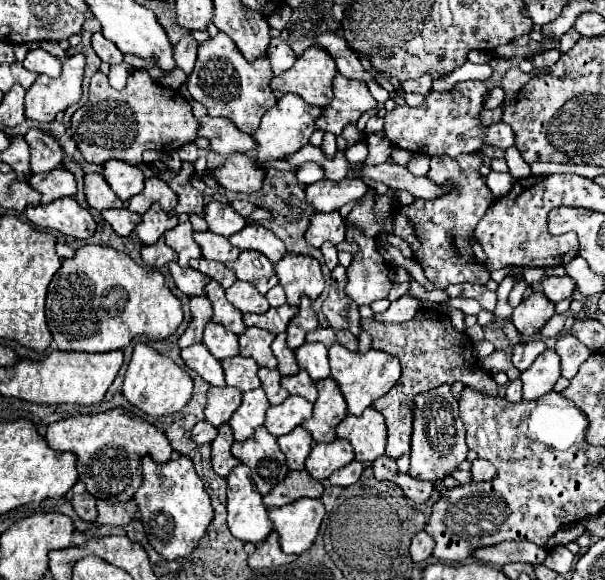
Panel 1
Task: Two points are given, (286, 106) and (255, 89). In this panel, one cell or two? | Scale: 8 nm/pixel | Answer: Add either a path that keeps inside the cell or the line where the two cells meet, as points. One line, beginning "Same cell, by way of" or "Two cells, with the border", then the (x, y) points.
Two cells, with the border (253, 136), (259, 128), (263, 115), (275, 105), (276, 101)

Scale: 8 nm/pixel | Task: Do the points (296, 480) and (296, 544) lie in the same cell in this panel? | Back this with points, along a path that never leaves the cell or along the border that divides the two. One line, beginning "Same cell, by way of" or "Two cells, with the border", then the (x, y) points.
Two cells, with the border (268, 510), (273, 507), (282, 507), (288, 505), (289, 503), (297, 502), (297, 499), (302, 499), (305, 497), (321, 498)

